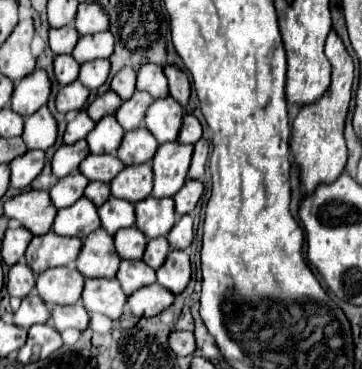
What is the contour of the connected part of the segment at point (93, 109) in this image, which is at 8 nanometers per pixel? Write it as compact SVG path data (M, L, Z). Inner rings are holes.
M108 90L106 94L102 94L102 96L98 96L94 102L90 102L88 108L86 108L86 112L88 112L88 116L90 116L94 122L98 122L102 116L114 114L114 112L120 108L120 104L122 104L120 96L118 96L116 92L112 92L112 90Z

